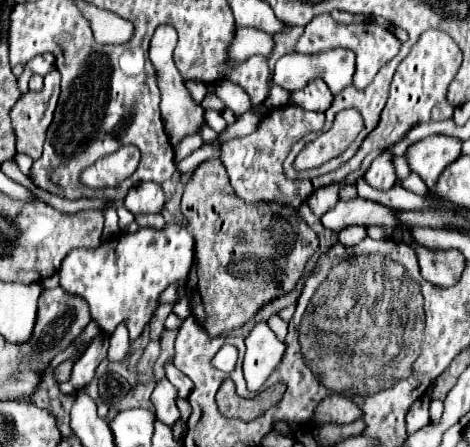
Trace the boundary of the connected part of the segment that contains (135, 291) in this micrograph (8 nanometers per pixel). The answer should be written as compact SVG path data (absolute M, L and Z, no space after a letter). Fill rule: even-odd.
M184 223L168 225L162 231L138 229L136 233L122 233L96 249L72 249L58 271L60 287L88 303L90 317L102 333L112 335L124 323L130 341L134 341L150 323L162 291L170 283L188 277L194 261L192 249L194 237Z

